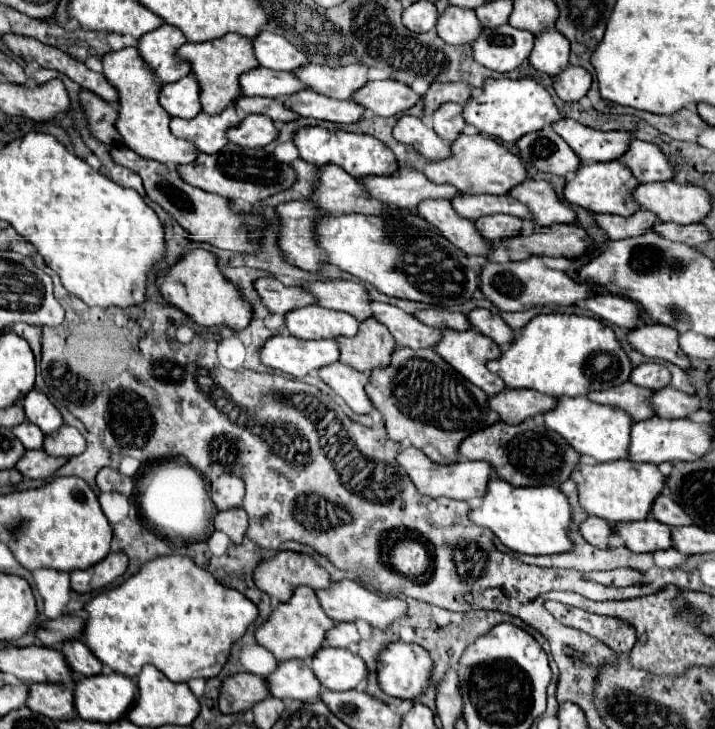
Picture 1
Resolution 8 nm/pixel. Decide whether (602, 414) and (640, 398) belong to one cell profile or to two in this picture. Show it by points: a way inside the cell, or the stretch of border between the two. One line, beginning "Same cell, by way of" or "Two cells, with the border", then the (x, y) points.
Two cells, with the border (587, 396), (594, 403), (624, 409), (634, 418), (635, 422)

